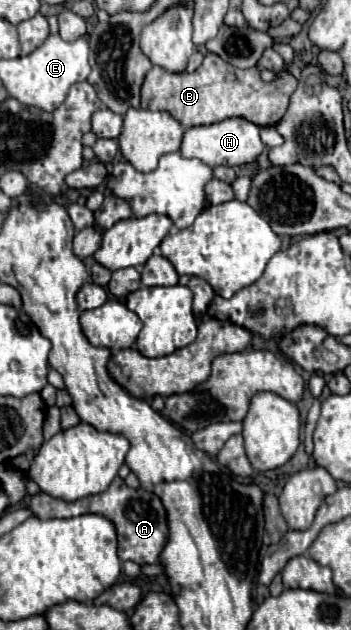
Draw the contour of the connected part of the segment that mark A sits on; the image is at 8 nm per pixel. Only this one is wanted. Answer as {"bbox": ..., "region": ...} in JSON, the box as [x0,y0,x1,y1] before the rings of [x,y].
{"bbox":[26,476,168,566],"region":[[[120,476],[114,478],[114,482],[110,484],[110,488],[106,492],[94,494],[90,498],[82,498],[78,502],[64,502],[64,500],[48,496],[44,492],[38,492],[30,498],[26,508],[34,516],[38,514],[38,518],[42,518],[42,520],[52,518],[52,514],[54,514],[54,518],[68,518],[68,516],[80,516],[84,512],[100,514],[100,516],[108,518],[118,528],[118,556],[120,556],[120,560],[122,562],[132,560],[140,566],[160,562],[160,552],[166,546],[166,538],[168,538],[166,510],[164,510],[160,498],[152,492],[142,490],[142,488],[136,488],[136,490],[128,488]]]}

